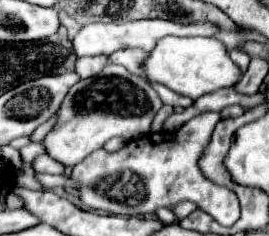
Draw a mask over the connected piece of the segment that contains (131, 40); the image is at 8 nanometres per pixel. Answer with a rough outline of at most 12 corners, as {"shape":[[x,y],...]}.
{"shape":[[170,20],[88,24],[76,56],[152,50],[162,36],[214,36],[214,24]]}

